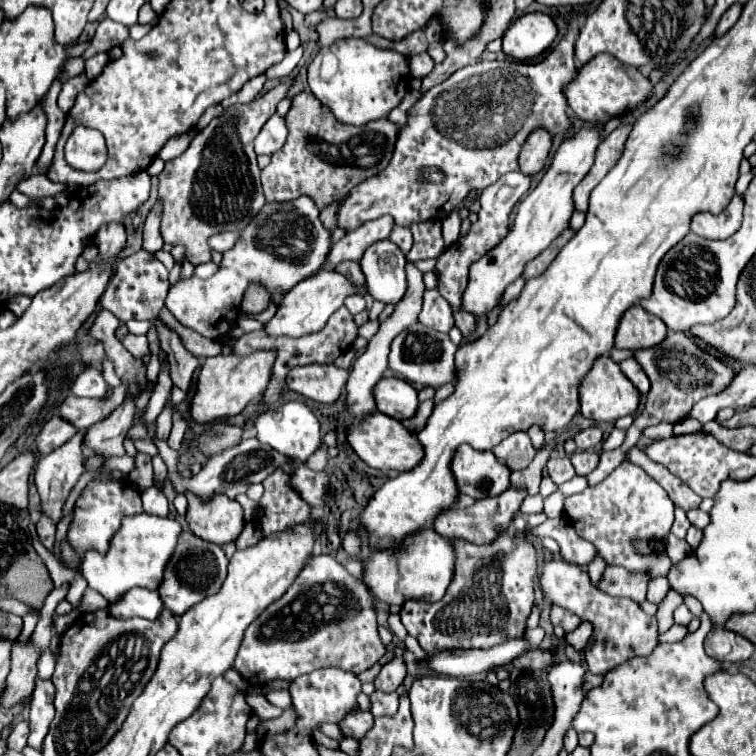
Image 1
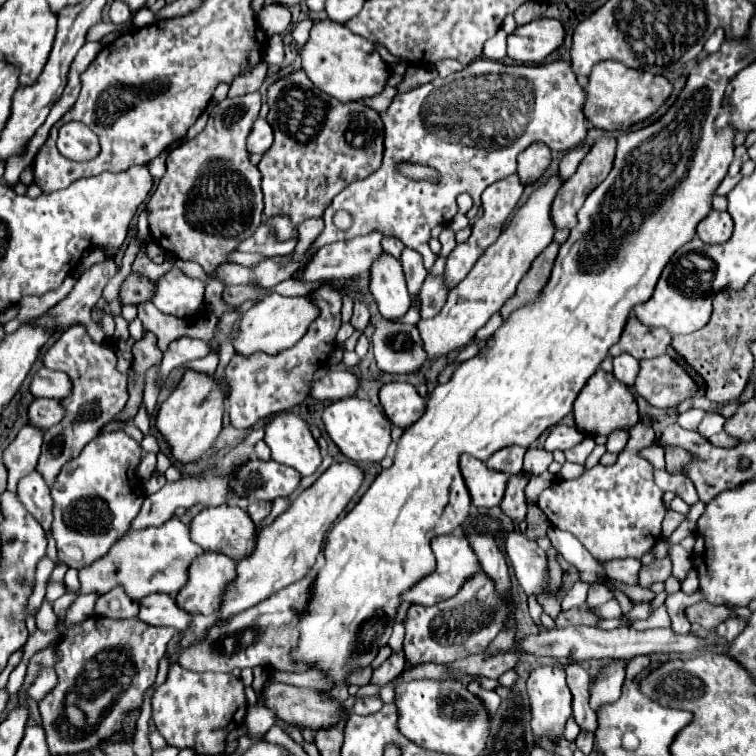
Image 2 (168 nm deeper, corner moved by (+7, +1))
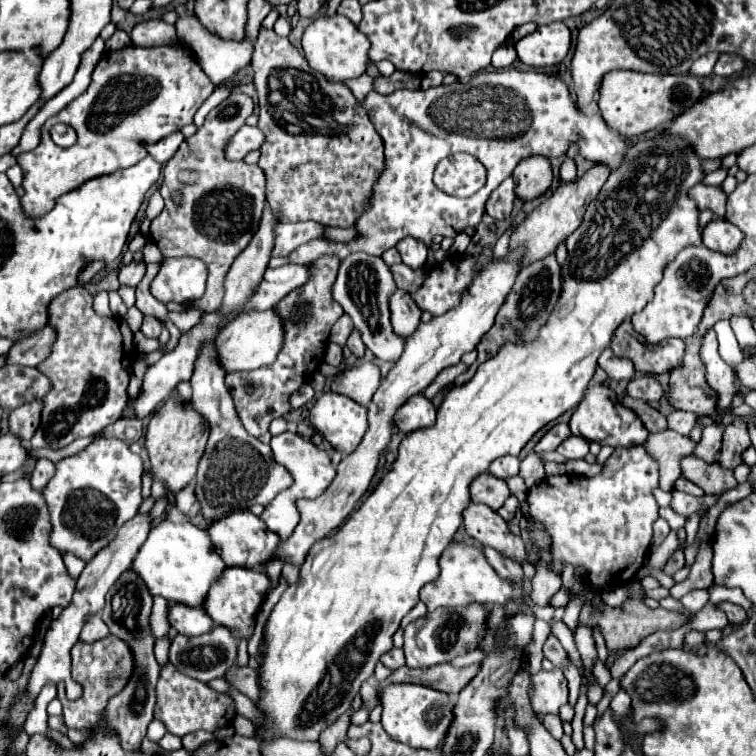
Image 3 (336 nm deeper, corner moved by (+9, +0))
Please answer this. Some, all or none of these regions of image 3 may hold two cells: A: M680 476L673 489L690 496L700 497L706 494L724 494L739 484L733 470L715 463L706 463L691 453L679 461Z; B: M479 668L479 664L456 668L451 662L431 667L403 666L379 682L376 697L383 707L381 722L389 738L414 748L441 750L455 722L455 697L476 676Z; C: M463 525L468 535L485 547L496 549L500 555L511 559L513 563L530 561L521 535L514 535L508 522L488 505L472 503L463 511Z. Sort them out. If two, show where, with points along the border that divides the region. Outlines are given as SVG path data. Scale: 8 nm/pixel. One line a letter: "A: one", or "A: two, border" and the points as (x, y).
A: two, border (680, 475), (691, 480), (705, 492)
B: two, border (454, 697), (431, 686), (397, 682), (386, 686), (379, 694), (379, 698)
C: one

